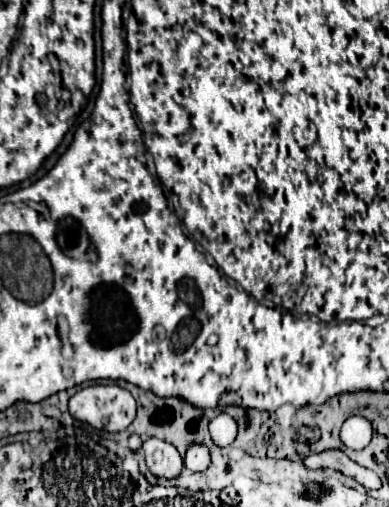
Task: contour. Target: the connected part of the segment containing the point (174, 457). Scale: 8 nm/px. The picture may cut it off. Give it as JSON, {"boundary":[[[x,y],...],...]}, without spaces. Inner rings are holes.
{"boundary":[[[151,437],[143,444],[142,450],[146,465],[156,478],[170,480],[182,474],[184,460],[172,444]]]}

